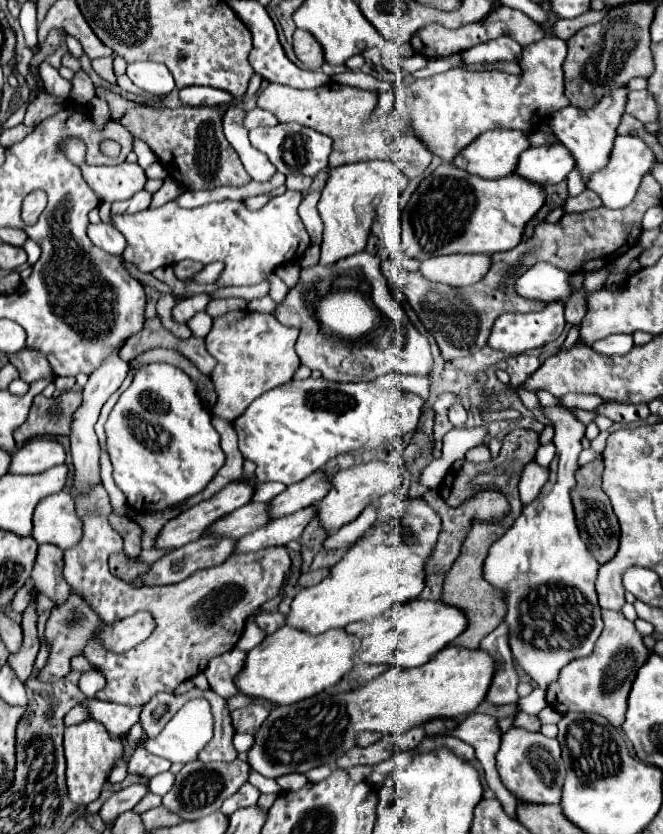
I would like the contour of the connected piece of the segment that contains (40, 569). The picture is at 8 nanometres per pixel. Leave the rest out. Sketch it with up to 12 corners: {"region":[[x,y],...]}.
{"region":[[52,544],[38,548],[32,580],[38,592],[62,604],[64,552]]}

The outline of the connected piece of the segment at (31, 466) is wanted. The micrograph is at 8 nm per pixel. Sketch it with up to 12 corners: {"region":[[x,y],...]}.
{"region":[[52,438],[14,452],[10,474],[40,474],[66,460]]}

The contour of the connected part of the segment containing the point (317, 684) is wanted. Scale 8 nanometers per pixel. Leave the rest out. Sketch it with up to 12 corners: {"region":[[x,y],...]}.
{"region":[[282,626],[248,652],[236,684],[280,706],[352,670],[344,628]]}

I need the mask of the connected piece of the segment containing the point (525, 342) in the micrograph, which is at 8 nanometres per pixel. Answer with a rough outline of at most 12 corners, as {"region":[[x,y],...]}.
{"region":[[564,300],[502,314],[488,346],[522,354],[564,330]]}

